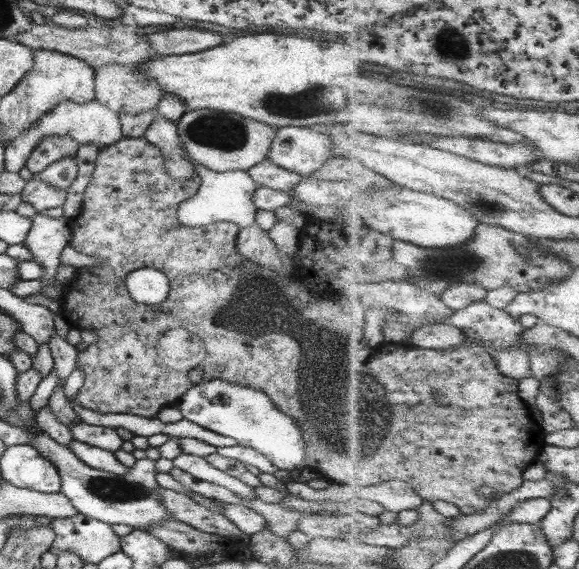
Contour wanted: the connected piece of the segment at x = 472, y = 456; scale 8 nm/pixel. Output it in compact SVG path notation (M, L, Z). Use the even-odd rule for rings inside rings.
M123 137L123 140L118 140L115 141L111 146L103 147L102 149L98 150L97 153L97 158L95 159L94 162L94 171L92 172L92 177L91 180L89 181L89 184L87 185L87 188L85 188L85 192L83 193L82 196L82 203L81 203L81 212L75 217L72 218L71 220L68 221L68 227L70 228L71 231L71 236L68 242L68 245L73 247L77 252L80 252L81 254L86 254L87 256L96 256L99 258L99 260L102 260L103 266L98 266L98 267L91 267L91 268L77 268L76 269L76 278L68 285L69 286L69 291L65 293L65 295L61 299L61 312L60 314L62 315L62 318L64 318L67 321L67 324L69 325L70 329L84 329L84 330L89 330L89 332L95 332L97 334L97 342L87 345L87 346L80 346L79 351L77 350L77 357L75 358L75 364L78 369L83 372L83 385L81 386L81 389L79 389L79 393L75 395L74 402L77 403L79 406L82 406L83 408L88 408L89 410L92 410L93 412L96 412L100 416L107 416L109 413L113 414L132 414L132 415L139 415L142 416L143 418L155 418L157 416L157 413L165 407L171 407L174 406L175 403L178 401L178 399L185 393L187 390L191 389L194 385L199 385L200 383L205 383L209 382L211 380L216 380L219 379L219 381L223 382L229 382L233 383L235 385L239 385L239 387L251 387L255 388L255 390L261 391L261 393L265 394L267 396L267 399L269 399L269 402L272 402L274 404L274 407L281 413L284 414L285 416L288 416L291 418L299 428L299 432L301 433L302 436L302 441L305 443L305 467L313 472L318 472L318 474L321 476L321 483L335 483L335 484L344 484L345 486L369 486L370 484L377 484L380 483L381 481L388 481L388 480L402 480L405 482L408 482L414 489L415 492L418 492L425 501L432 501L432 500L444 500L445 502L451 502L451 504L457 505L460 508L460 512L463 515L470 515L470 514L475 514L478 513L480 510L486 509L487 506L489 506L492 502L495 502L497 499L500 499L501 497L505 496L507 493L513 493L515 489L518 489L523 483L523 472L531 466L531 464L535 463L538 461L539 454L542 453L542 449L546 446L546 432L543 430L543 427L540 426L540 422L535 420L533 417L533 414L531 412L530 406L519 397L519 381L515 378L507 377L507 375L503 375L503 372L498 368L498 364L494 360L494 356L490 354L490 352L481 345L478 345L477 343L473 342L467 342L463 344L461 347L456 347L453 349L449 350L436 350L436 349L423 349L419 347L415 347L413 344L407 342L406 343L392 343L388 344L385 342L381 342L381 345L379 346L379 356L381 354L381 358L377 356L375 358L375 362L343 362L343 356L371 356L371 354L377 354L377 352L369 352L369 346L367 346L367 342L363 340L363 336L366 336L366 310L365 306L360 302L359 299L357 299L355 302L353 302L351 299L346 299L342 295L342 290L344 288L343 283L345 281L346 275L347 275L347 268L348 268L348 259L347 259L347 250L348 248L353 244L352 240L356 240L355 244L357 246L360 245L360 240L363 238L361 237L345 237L345 240L341 240L339 238L339 234L342 234L342 226L344 226L344 223L336 223L333 221L333 213L329 213L329 215L326 215L323 219L319 219L317 222L312 223L311 225L306 224L305 226L302 226L300 228L300 237L298 238L298 246L296 249L296 255L294 258L289 258L289 262L286 262L285 264L285 270L286 272L273 272L272 270L267 270L266 268L261 268L260 266L257 266L256 264L253 264L252 262L249 262L248 260L245 260L239 253L238 250L236 249L235 246L235 240L236 236L238 233L238 226L236 224L233 224L231 222L229 223L220 223L220 224L209 224L204 228L191 228L188 226L183 226L176 217L176 212L177 212L177 205L180 202L183 202L186 198L189 198L190 196L193 196L198 189L199 183L200 183L200 178L194 174L193 176L190 176L190 178L186 178L185 180L171 180L171 178L168 177L168 174L166 174L166 170L164 169L163 166L163 158L162 154L159 152L158 148L155 148L152 144L149 144L147 140L145 140L143 137L141 138L127 138ZM323 224L333 224L335 228L333 230L339 230L339 234L337 234L337 238L333 238L333 232L331 232L331 236L327 236L327 230L323 230ZM138 268L154 268L155 270L158 270L159 272L162 272L165 274L167 278L169 278L170 282L170 293L171 293L171 300L165 300L163 302L160 302L159 304L154 304L153 306L145 306L144 304L137 304L136 302L133 302L131 300L131 297L129 296L129 293L125 290L124 284L123 284L123 279L124 276L128 273L131 272L132 270L137 270ZM89 282L99 282L101 286L107 286L107 296L103 296L105 300L99 300L99 298L95 298L93 294L93 290L91 290L91 298L93 300L89 300L87 298L87 286L89 286ZM265 284L267 284L267 334L265 334ZM89 308L99 308L99 310L103 310L103 312L97 312L97 316L83 316ZM173 328L181 328L181 330L185 330L185 332L189 332L189 334L193 334L193 336L197 336L201 342L201 354L199 356L203 356L203 360L199 360L199 356L195 356L195 360L197 362L193 362L191 360L191 364L187 366L185 364L185 368L177 368L173 362L175 360L169 360L169 358L165 358L163 354L159 354L157 352L157 338L161 336L161 332L165 332L165 330L173 330ZM427 372L431 374L429 378L429 382L404 382L404 381L411 381L411 377L414 375L421 376L427 376ZM435 392L439 392L441 394L441 398L439 400L433 400L433 394ZM482 486L490 486L491 489L494 490L494 496L492 498L487 498L485 494L481 493L481 488Z

